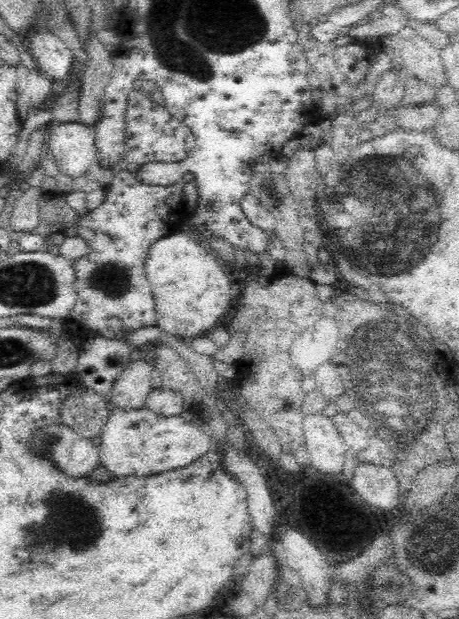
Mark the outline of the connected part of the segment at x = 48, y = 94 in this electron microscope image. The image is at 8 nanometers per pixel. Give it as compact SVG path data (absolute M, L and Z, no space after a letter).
M21 64L16 67L17 91L17 116L24 123L27 112L31 107L39 108L44 103L50 102L54 97L52 87L53 80L45 75L40 69L29 69Z

